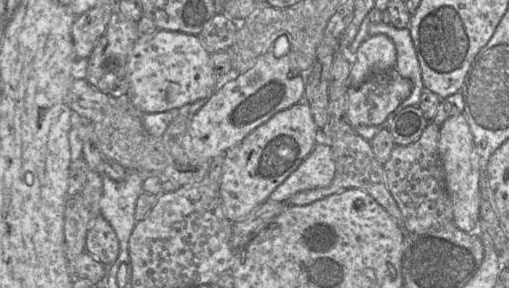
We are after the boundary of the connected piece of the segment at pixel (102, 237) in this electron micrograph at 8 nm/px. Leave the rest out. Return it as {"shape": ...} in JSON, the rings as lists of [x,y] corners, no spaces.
{"shape":[[[98,215],[86,235],[86,251],[108,267],[116,261],[119,248],[114,229],[109,222]]]}

